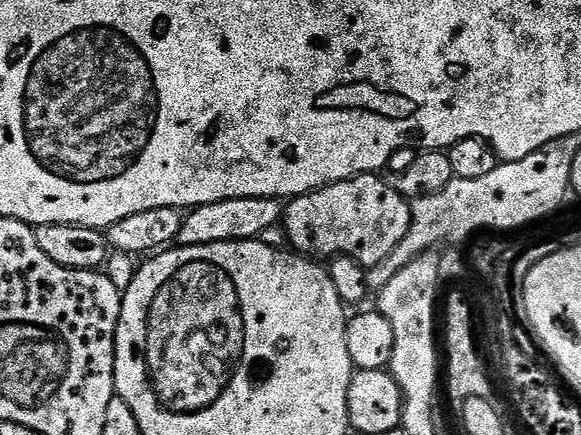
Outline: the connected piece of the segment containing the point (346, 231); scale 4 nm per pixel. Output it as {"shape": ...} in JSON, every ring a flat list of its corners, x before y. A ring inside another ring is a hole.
{"shape":[[376,173,358,175,321,191,295,196,282,211,282,228,292,242,291,250,320,261,348,255,366,269,386,261,410,229,412,205,392,188,391,182,383,183,380,178]]}

